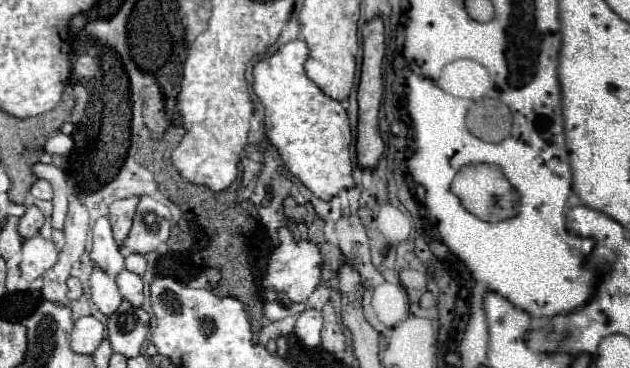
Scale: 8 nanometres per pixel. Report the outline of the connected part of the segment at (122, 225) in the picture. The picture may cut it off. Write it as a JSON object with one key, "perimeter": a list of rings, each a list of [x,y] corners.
{"perimeter":[[[127,197],[127,199],[117,199],[109,205],[109,221],[111,221],[111,229],[117,245],[123,245],[131,229],[137,203],[139,203],[139,197]]]}

